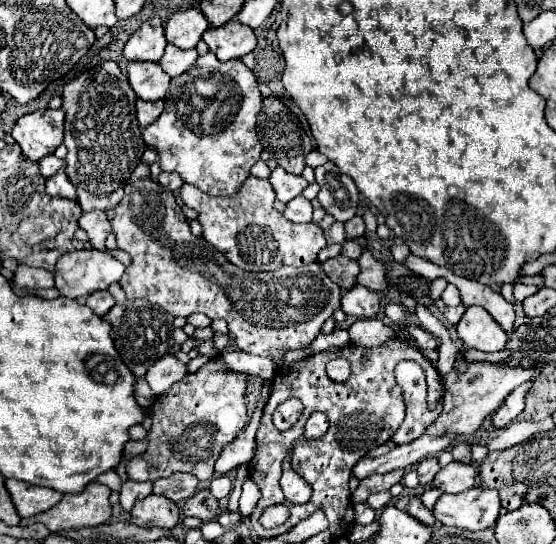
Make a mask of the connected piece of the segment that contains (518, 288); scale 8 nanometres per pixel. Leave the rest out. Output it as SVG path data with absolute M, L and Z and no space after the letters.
M517 282L514 287L514 297L515 299L522 303L527 297L533 295L539 290L538 287L533 285L525 285L521 282Z

